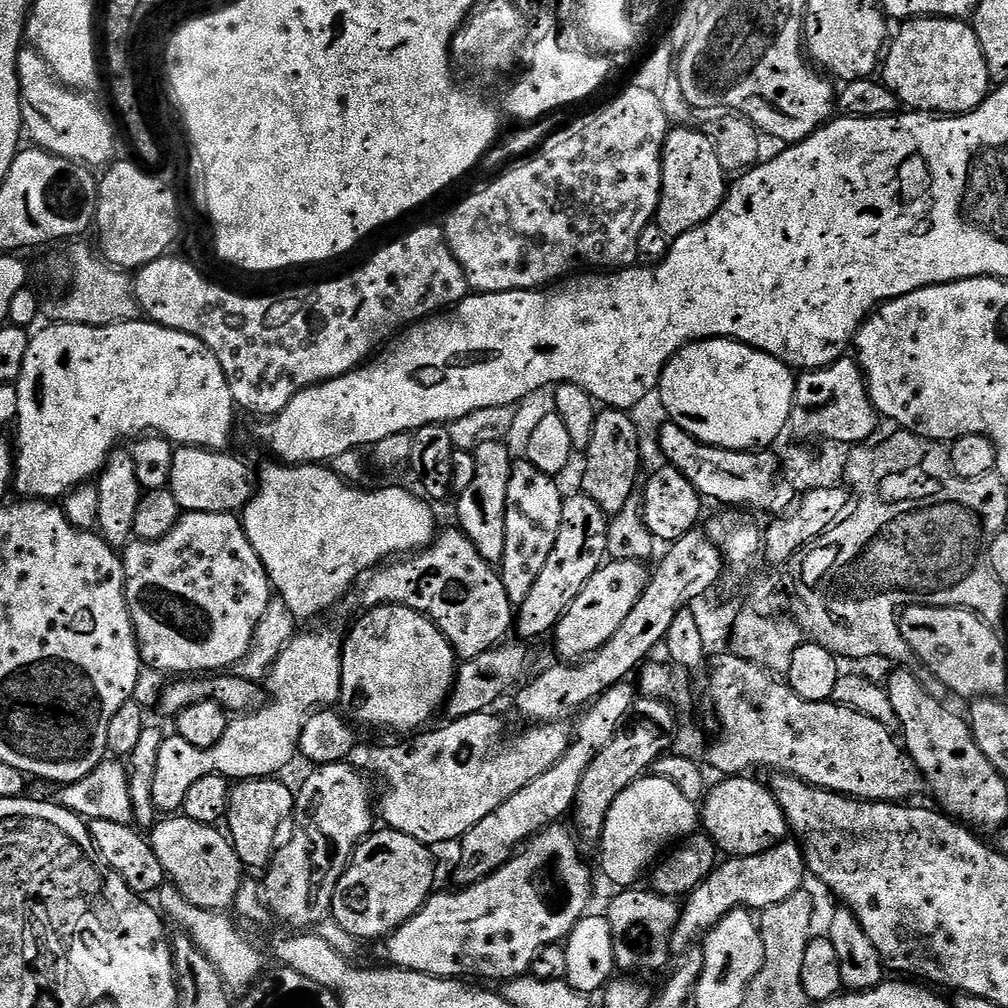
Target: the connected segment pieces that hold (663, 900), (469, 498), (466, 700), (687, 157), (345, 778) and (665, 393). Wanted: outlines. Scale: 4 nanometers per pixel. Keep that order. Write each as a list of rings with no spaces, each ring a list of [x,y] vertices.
[[[651,890],[636,891],[617,891],[617,896],[608,904],[606,915],[610,922],[610,934],[614,938],[617,969],[636,978],[648,978],[644,976],[652,976],[664,967],[667,969],[673,959],[672,932],[680,920],[682,908],[671,896],[660,896]]]
[[[494,440],[482,442],[474,453],[476,465],[474,466],[474,482],[470,482],[467,490],[462,490],[455,497],[456,516],[460,531],[466,533],[470,542],[494,566],[499,565],[502,554],[506,550],[506,490],[510,486],[510,474],[514,463],[514,455],[507,448],[507,443]]]
[[[524,642],[508,643],[501,643],[495,648],[478,654],[478,658],[470,658],[459,665],[456,682],[446,701],[448,720],[457,720],[466,718],[470,714],[489,711],[496,706],[492,704],[498,703],[508,691],[511,693],[525,679],[524,671],[528,668],[529,645]]]
[[[676,126],[664,139],[662,190],[656,207],[655,223],[662,234],[675,238],[702,226],[722,206],[730,187],[715,153],[714,142],[707,131]]]
[[[347,762],[339,764],[321,764],[311,769],[313,772],[295,789],[296,810],[294,825],[296,829],[288,841],[281,843],[275,849],[271,864],[263,873],[262,899],[267,911],[272,912],[284,924],[289,924],[292,930],[308,930],[319,925],[331,913],[334,890],[342,878],[348,861],[352,859],[356,845],[373,831],[374,792],[369,777]]]
[[[698,340],[686,345],[678,354],[674,354],[674,358],[670,358],[660,375],[658,397],[668,415],[665,417],[686,430],[686,434],[695,440],[735,452],[764,450],[786,432],[792,419],[796,376],[788,366],[785,361],[736,340]]]

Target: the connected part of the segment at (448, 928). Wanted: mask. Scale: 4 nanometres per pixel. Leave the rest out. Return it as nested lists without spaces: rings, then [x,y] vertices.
[[[560,822],[548,825],[498,871],[490,873],[477,884],[456,890],[460,892],[437,891],[429,896],[414,918],[387,937],[388,956],[392,959],[389,961],[401,970],[445,978],[477,976],[480,982],[507,982],[525,975],[534,958],[538,958],[538,950],[567,941],[576,923],[589,911],[588,903],[592,900],[592,872],[580,853],[581,841],[571,827],[564,826]]]

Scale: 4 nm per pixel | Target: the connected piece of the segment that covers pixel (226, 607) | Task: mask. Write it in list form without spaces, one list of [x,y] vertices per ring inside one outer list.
[[[185,512],[180,521],[157,540],[133,539],[127,548],[123,549],[124,562],[124,593],[126,594],[126,606],[130,610],[132,625],[136,631],[136,645],[140,648],[141,661],[147,667],[153,668],[161,674],[168,674],[171,668],[180,668],[184,660],[196,660],[200,668],[220,668],[223,664],[235,665],[243,660],[252,645],[252,635],[262,618],[266,614],[266,606],[274,599],[274,589],[268,579],[268,571],[264,568],[262,558],[254,550],[250,538],[244,533],[244,526],[239,515],[223,512],[222,514],[202,514],[201,512]]]

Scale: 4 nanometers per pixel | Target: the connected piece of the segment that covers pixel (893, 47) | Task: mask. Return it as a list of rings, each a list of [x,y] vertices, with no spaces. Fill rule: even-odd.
[[[926,16],[903,21],[897,28],[900,29],[895,29],[882,60],[882,80],[901,105],[925,114],[959,116],[973,112],[988,97],[986,58],[971,23]]]

